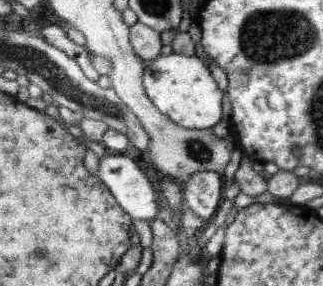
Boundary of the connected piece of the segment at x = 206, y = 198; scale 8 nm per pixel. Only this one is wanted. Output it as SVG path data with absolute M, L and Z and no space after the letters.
M214 171L193 173L181 190L184 206L197 217L211 222L223 201L223 174Z

